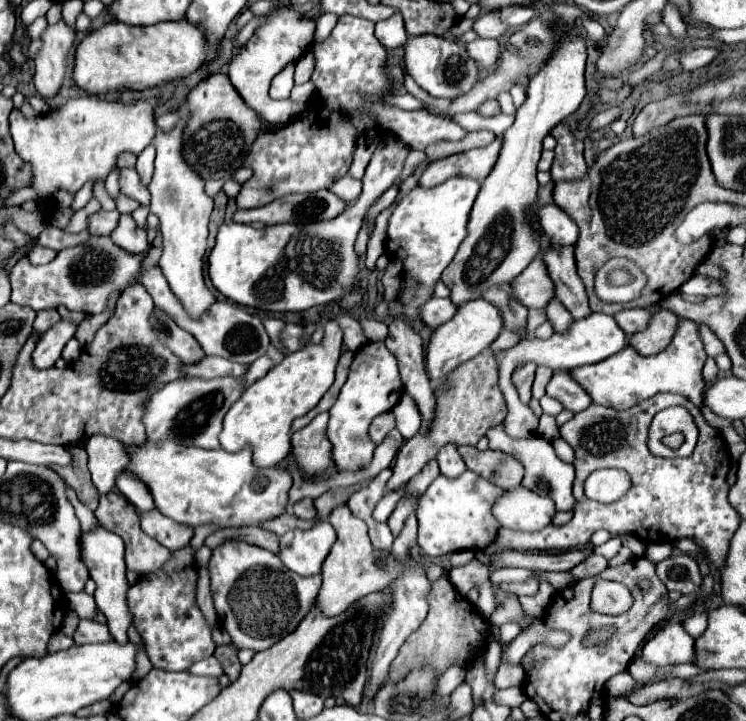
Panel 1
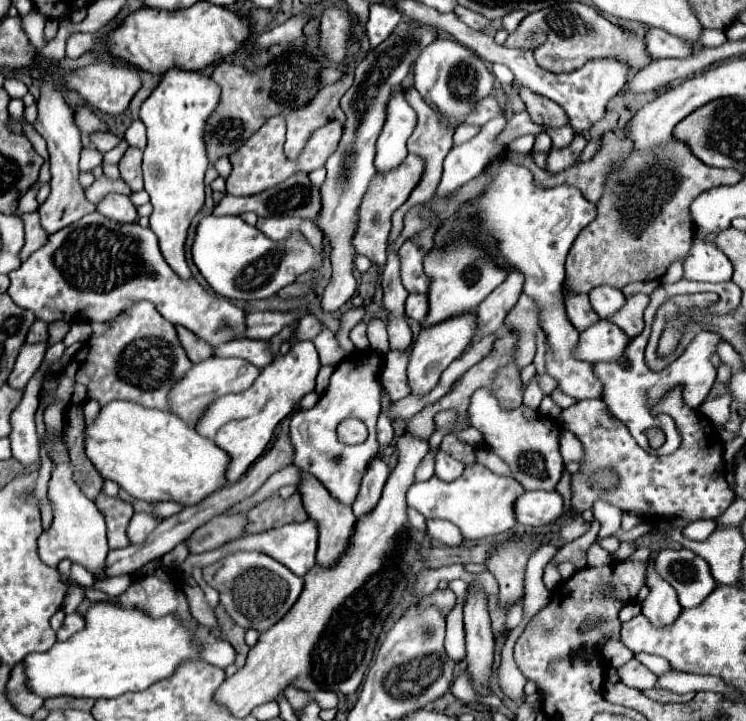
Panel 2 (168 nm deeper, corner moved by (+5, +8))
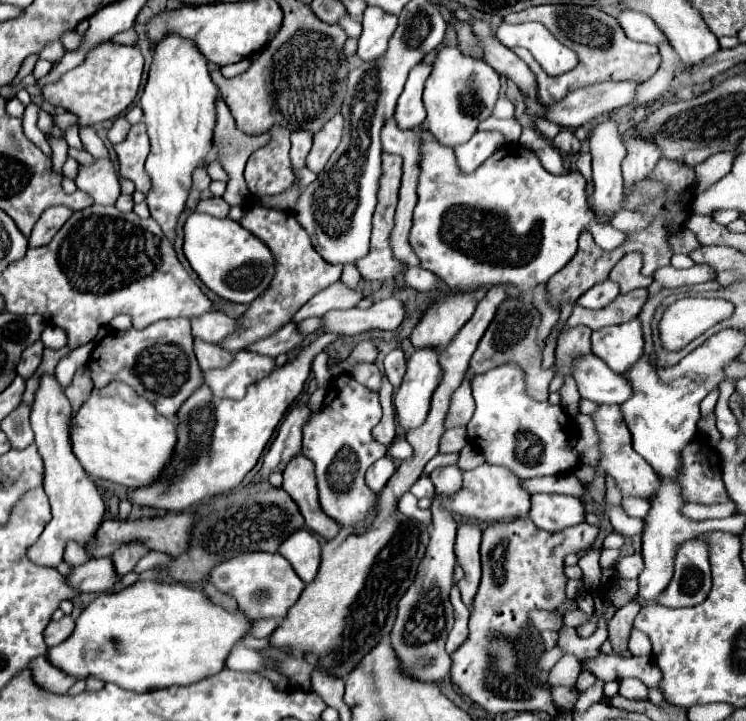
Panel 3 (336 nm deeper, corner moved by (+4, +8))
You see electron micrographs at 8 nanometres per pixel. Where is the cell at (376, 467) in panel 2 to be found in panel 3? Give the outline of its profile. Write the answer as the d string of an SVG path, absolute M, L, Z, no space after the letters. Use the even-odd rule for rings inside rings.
M385 455L385 457L381 457L379 461L375 461L369 469L367 469L367 485L375 491L375 493L379 493L383 487L385 487L385 483L391 479L391 475L395 473L395 463L393 463L393 459L389 457L389 455Z

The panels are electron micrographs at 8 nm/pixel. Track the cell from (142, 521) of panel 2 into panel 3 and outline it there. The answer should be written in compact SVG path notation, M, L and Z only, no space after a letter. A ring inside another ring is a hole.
M139 543L119 547L119 549L111 555L111 561L113 561L115 573L117 573L119 577L127 575L127 573L133 569L133 565L137 563L137 559L139 559L139 557L143 557L145 553L149 553L149 549L147 549L147 547L143 547L143 545L139 545Z

